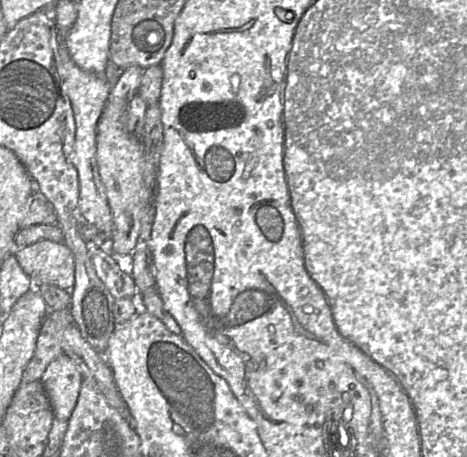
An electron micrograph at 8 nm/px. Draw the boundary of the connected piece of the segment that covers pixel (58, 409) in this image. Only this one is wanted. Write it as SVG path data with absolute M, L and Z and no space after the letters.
M61 354L48 365L41 382L55 418L69 420L77 403L82 379L74 362L65 354Z

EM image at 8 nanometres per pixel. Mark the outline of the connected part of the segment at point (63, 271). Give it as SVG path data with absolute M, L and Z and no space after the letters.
M40 240L20 249L14 249L17 261L24 272L30 276L34 286L41 283L52 284L70 291L75 282L75 257L65 243Z

